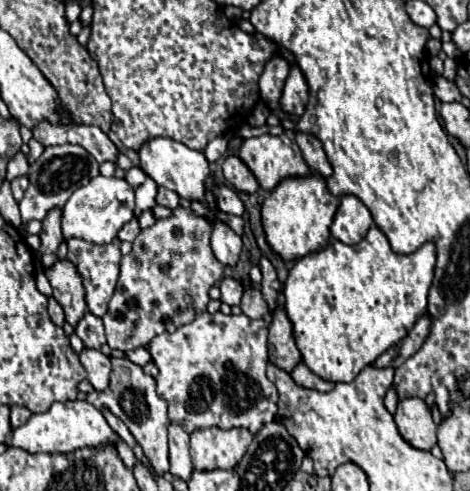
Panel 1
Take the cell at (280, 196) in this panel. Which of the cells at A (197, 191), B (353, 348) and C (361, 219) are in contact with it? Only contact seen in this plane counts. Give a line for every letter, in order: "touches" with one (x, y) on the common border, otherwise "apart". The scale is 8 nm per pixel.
A: apart
B: touches (314, 252)
C: touches (332, 219)

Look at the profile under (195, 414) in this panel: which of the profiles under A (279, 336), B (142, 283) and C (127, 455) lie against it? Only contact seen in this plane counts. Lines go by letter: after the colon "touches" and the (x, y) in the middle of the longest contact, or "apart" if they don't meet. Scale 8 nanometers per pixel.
A: touches (267, 341)
B: touches (176, 328)
C: apart

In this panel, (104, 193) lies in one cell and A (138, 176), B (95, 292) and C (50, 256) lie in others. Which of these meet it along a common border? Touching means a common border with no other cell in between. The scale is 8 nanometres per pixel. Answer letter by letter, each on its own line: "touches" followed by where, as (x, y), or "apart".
A: touches (128, 183)
B: touches (91, 242)
C: touches (60, 225)

